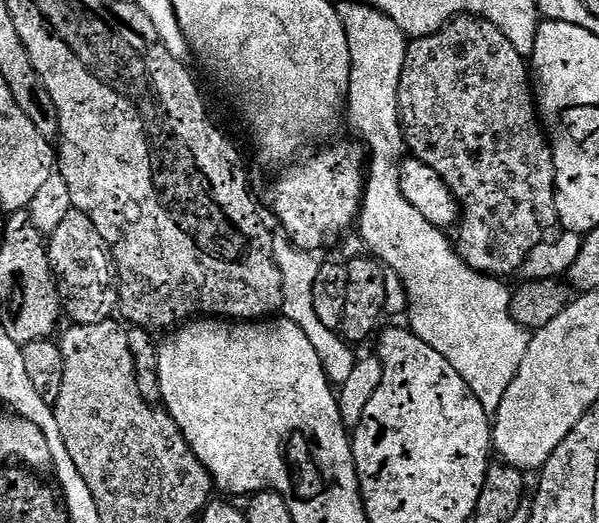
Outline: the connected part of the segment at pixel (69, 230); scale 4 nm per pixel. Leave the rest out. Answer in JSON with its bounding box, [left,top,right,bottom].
[48,210,118,325]

